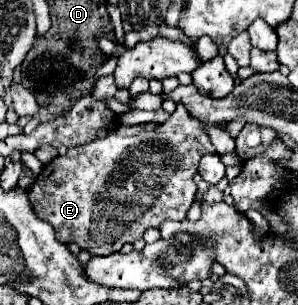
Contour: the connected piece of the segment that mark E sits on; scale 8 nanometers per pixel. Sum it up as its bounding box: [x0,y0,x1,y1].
[27,104,215,256]

